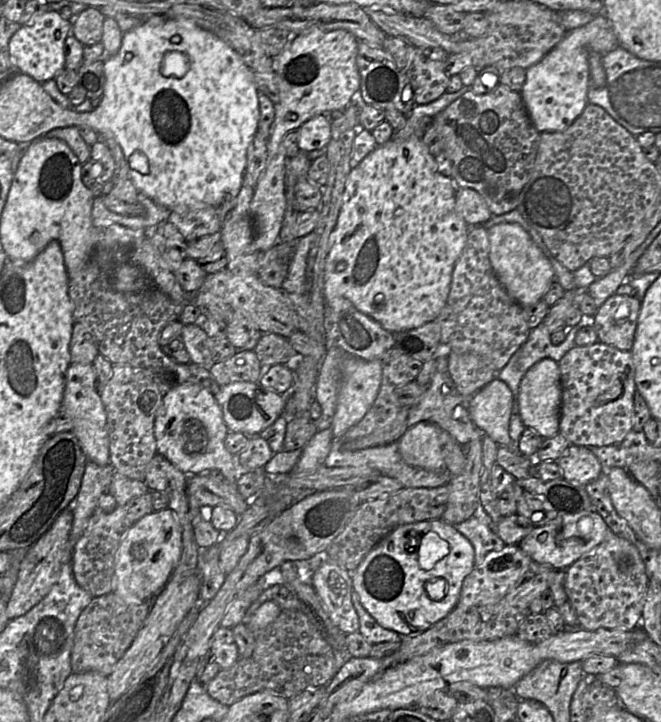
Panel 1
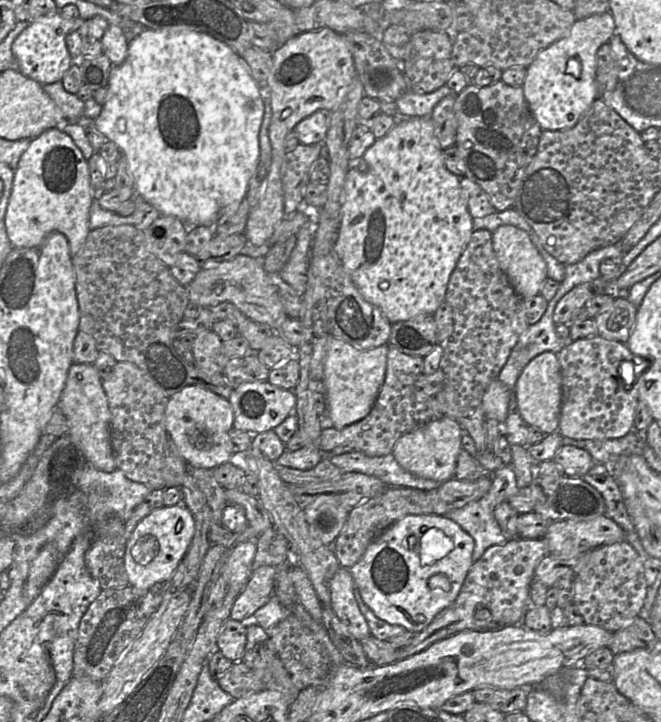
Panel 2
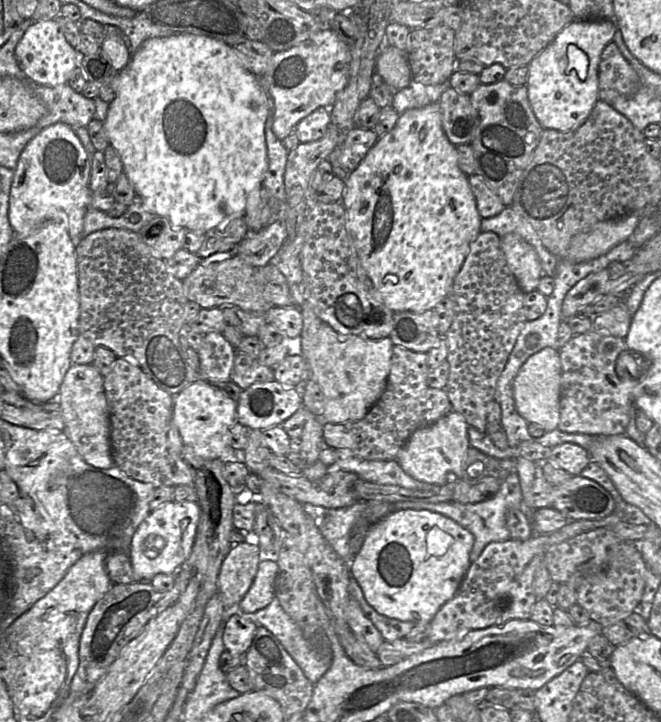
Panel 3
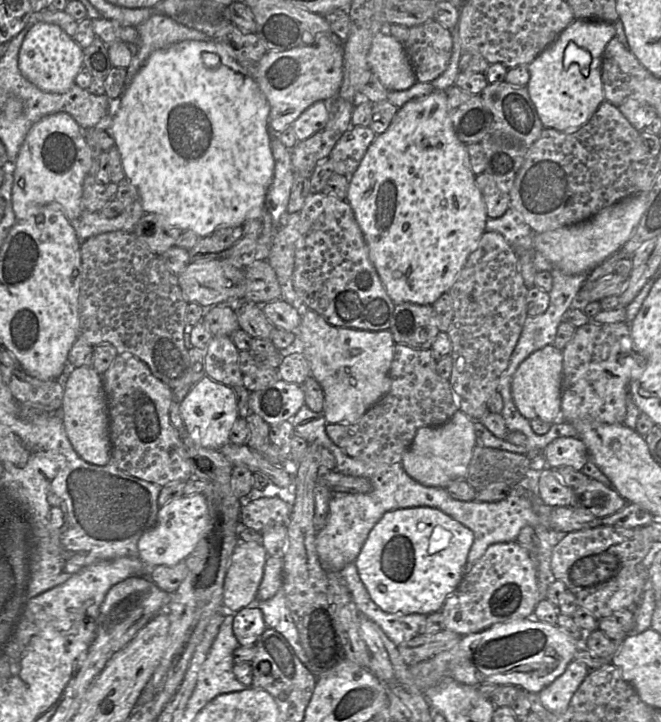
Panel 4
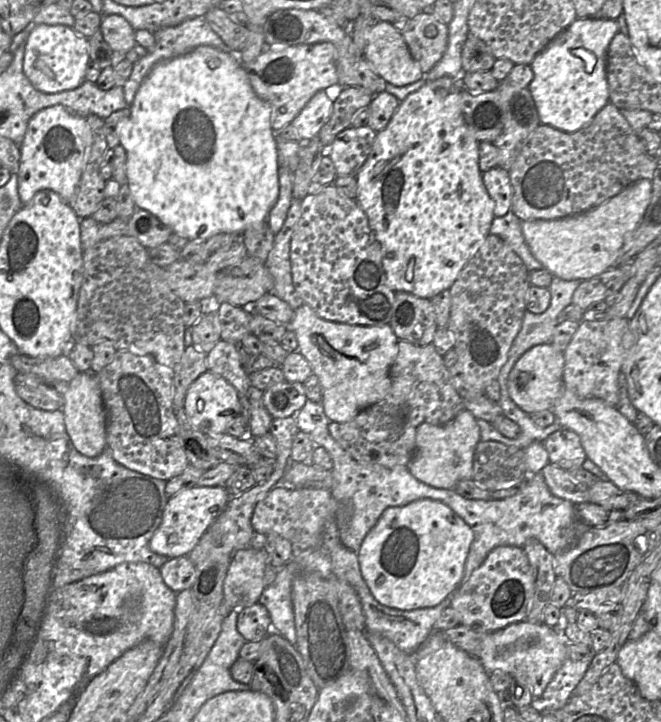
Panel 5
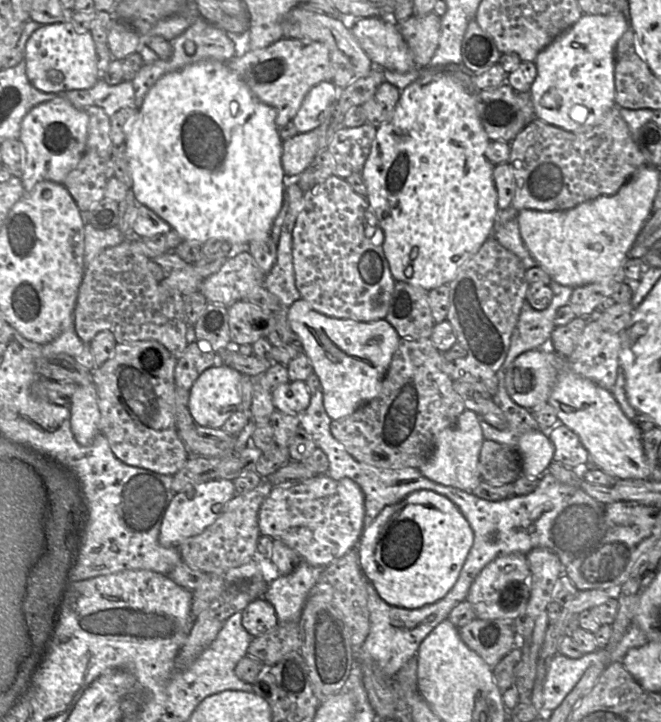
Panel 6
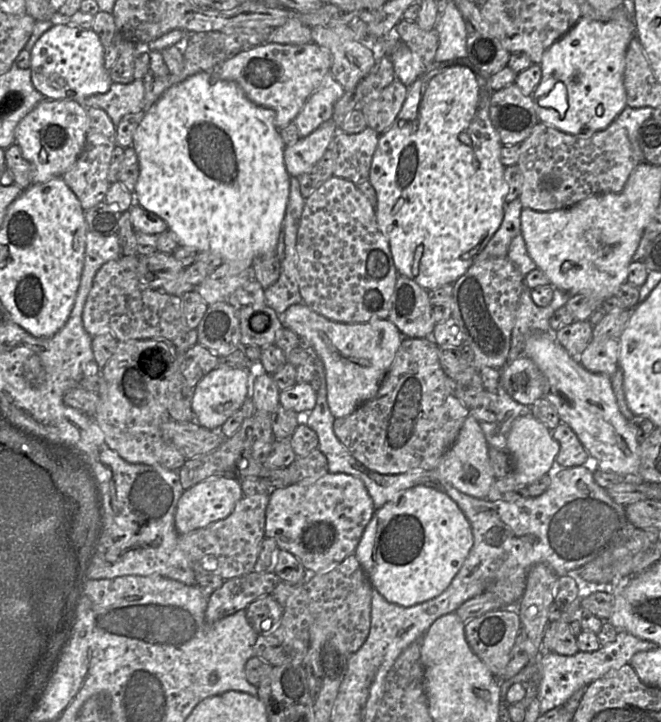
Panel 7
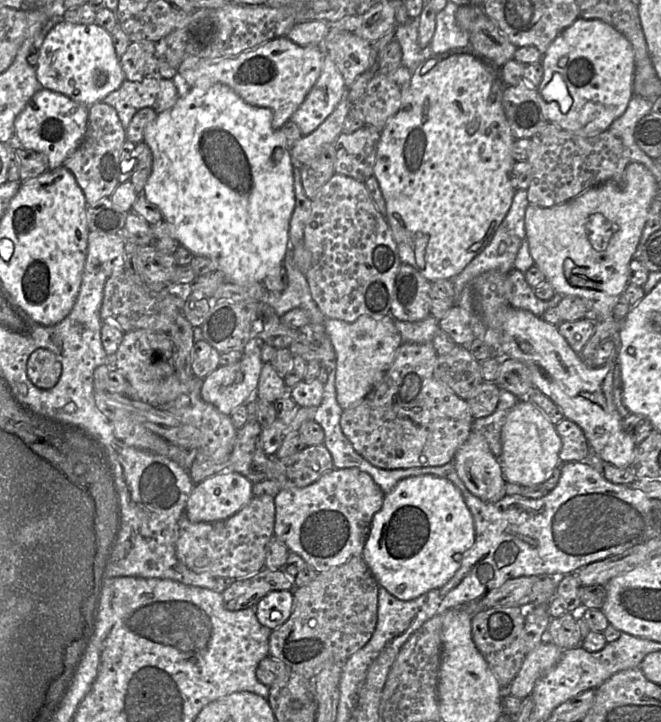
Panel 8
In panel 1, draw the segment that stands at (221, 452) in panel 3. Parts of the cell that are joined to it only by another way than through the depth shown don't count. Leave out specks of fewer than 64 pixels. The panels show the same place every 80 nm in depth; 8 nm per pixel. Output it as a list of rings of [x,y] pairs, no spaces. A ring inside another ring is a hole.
[[[183,384],[165,393],[154,422],[157,453],[164,456],[177,469],[186,475],[202,474],[209,469],[218,469],[222,472],[226,481],[236,484],[241,470],[237,465],[236,456],[232,455],[224,445],[228,431],[223,420],[221,407],[214,395],[197,384]]]

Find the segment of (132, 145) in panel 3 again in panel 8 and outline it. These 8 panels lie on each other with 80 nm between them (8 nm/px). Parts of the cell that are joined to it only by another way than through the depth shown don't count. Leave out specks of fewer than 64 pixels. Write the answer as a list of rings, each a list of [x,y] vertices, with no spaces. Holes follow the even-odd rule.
[[[194,85],[184,97],[180,97],[171,109],[157,114],[156,118],[147,125],[144,133],[143,142],[152,151],[153,166],[142,194],[160,211],[163,220],[170,225],[180,245],[191,251],[194,256],[210,258],[217,265],[217,270],[224,274],[226,281],[232,281],[242,286],[262,283],[273,270],[280,269],[290,244],[290,220],[295,208],[294,166],[290,154],[292,147],[287,145],[281,130],[273,127],[272,120],[271,109],[249,105],[228,86]]]

